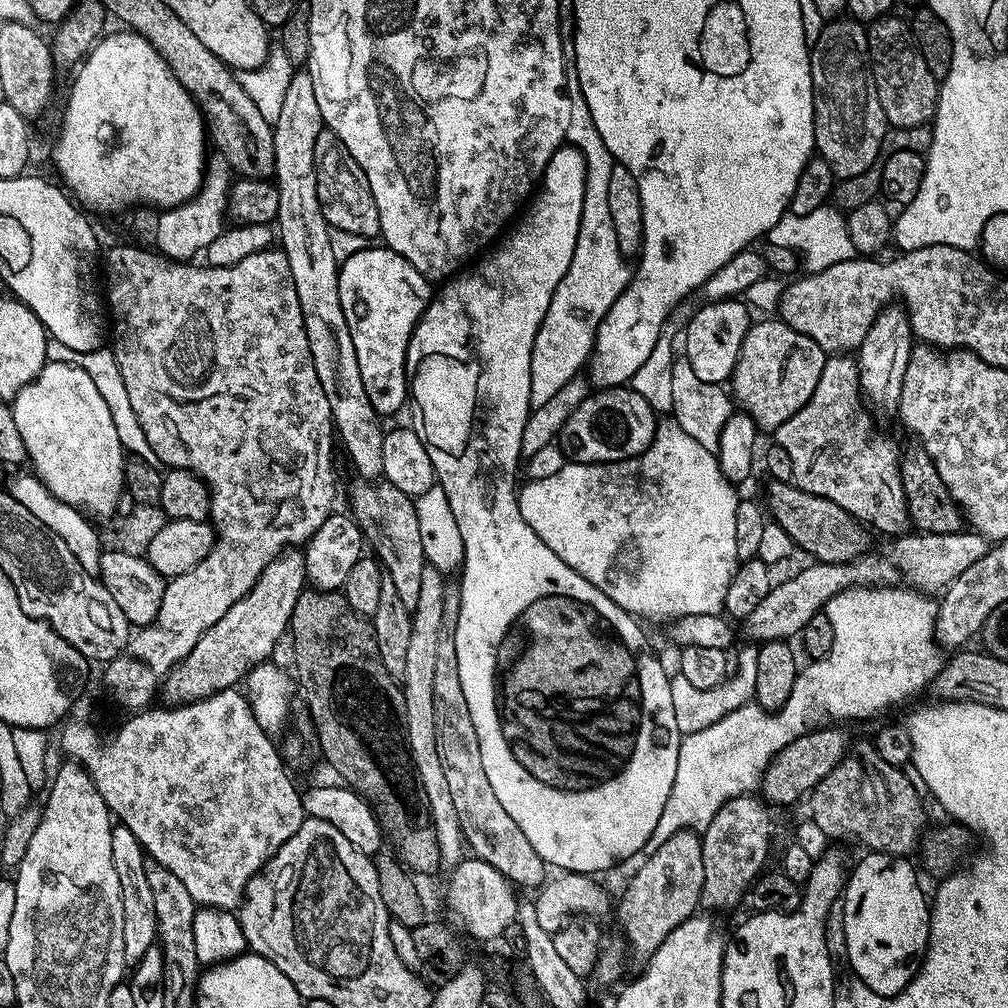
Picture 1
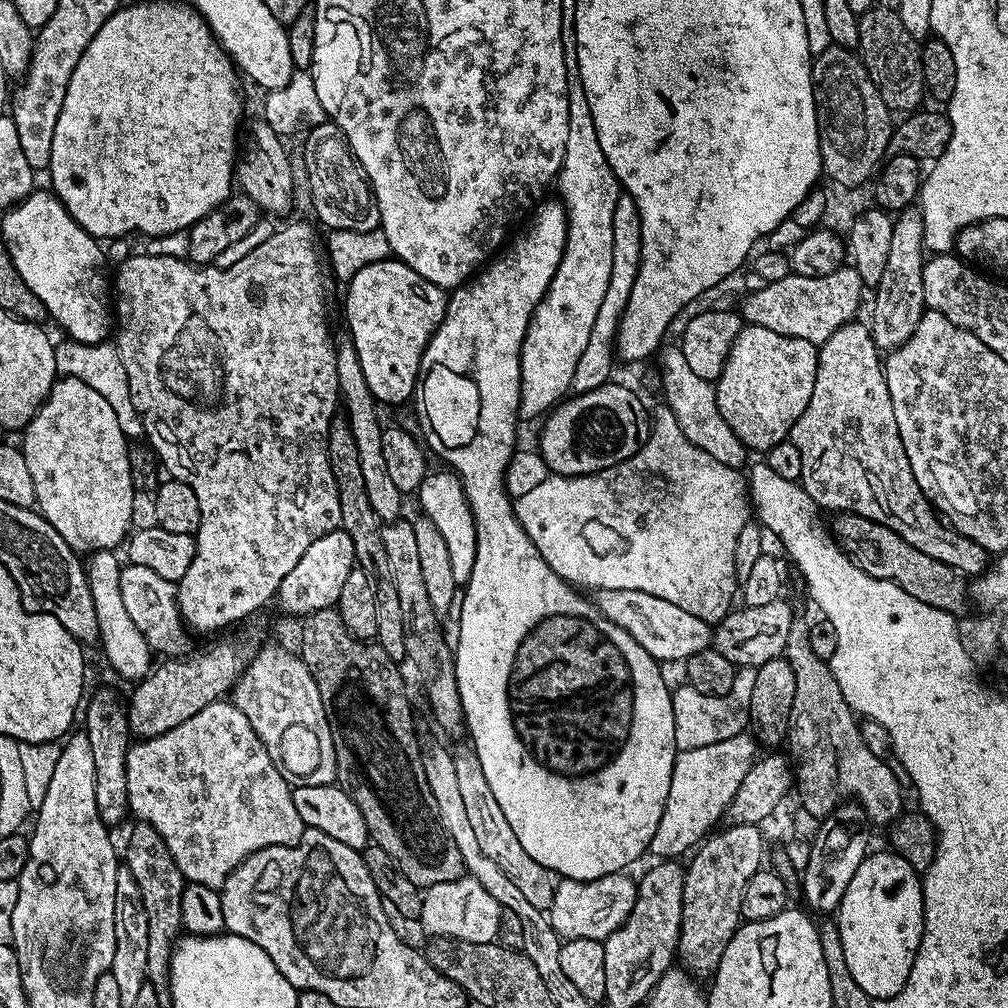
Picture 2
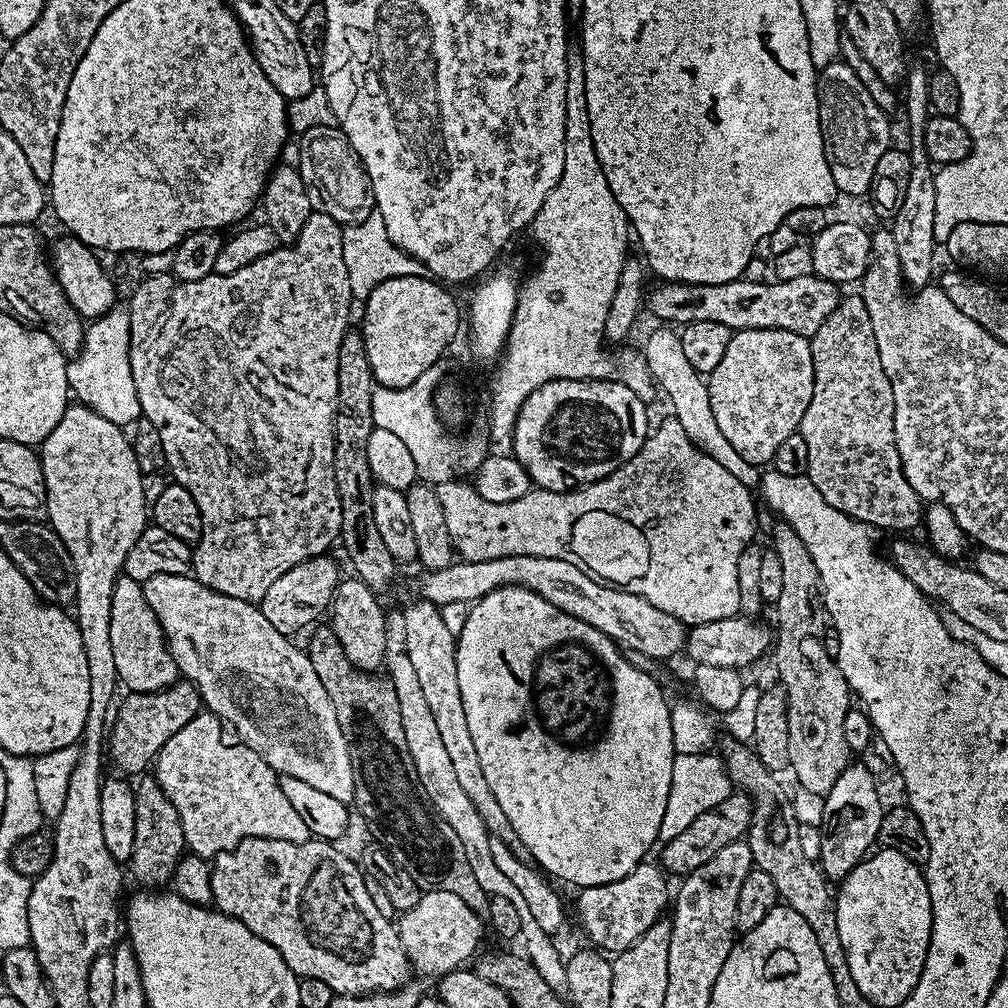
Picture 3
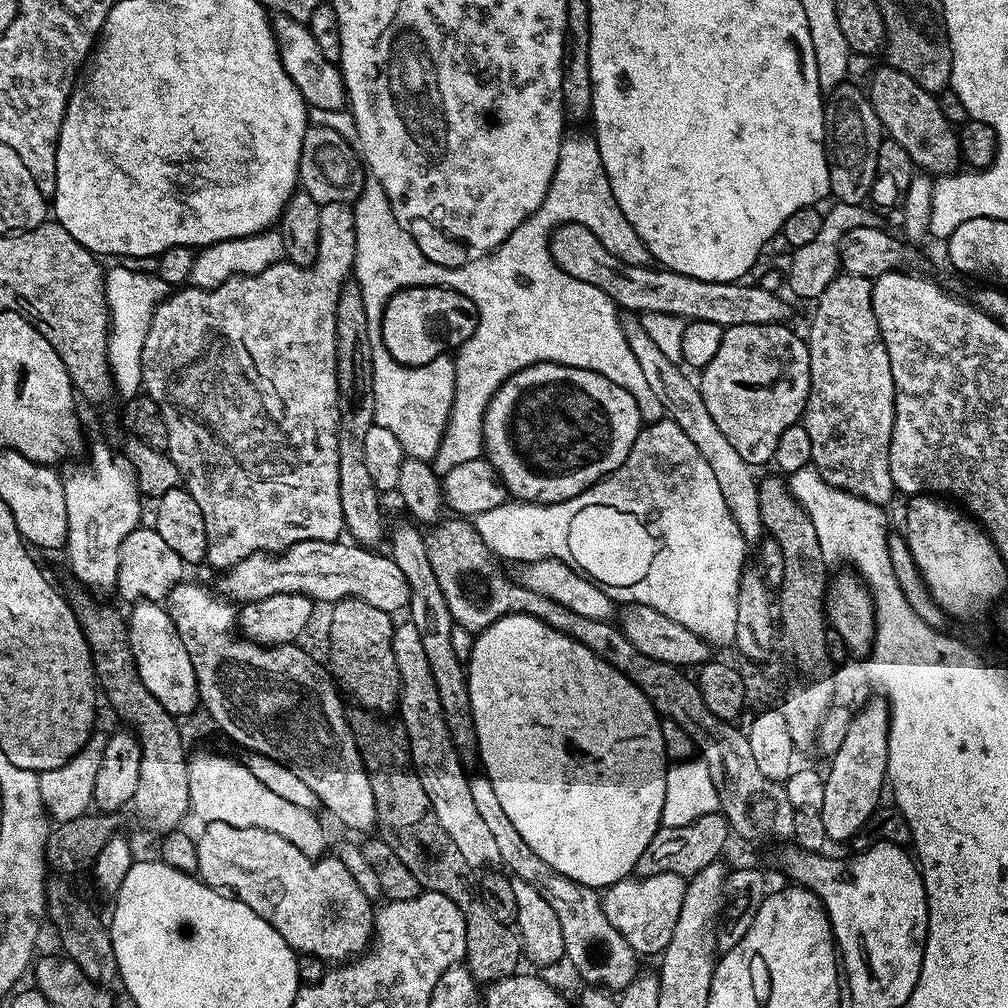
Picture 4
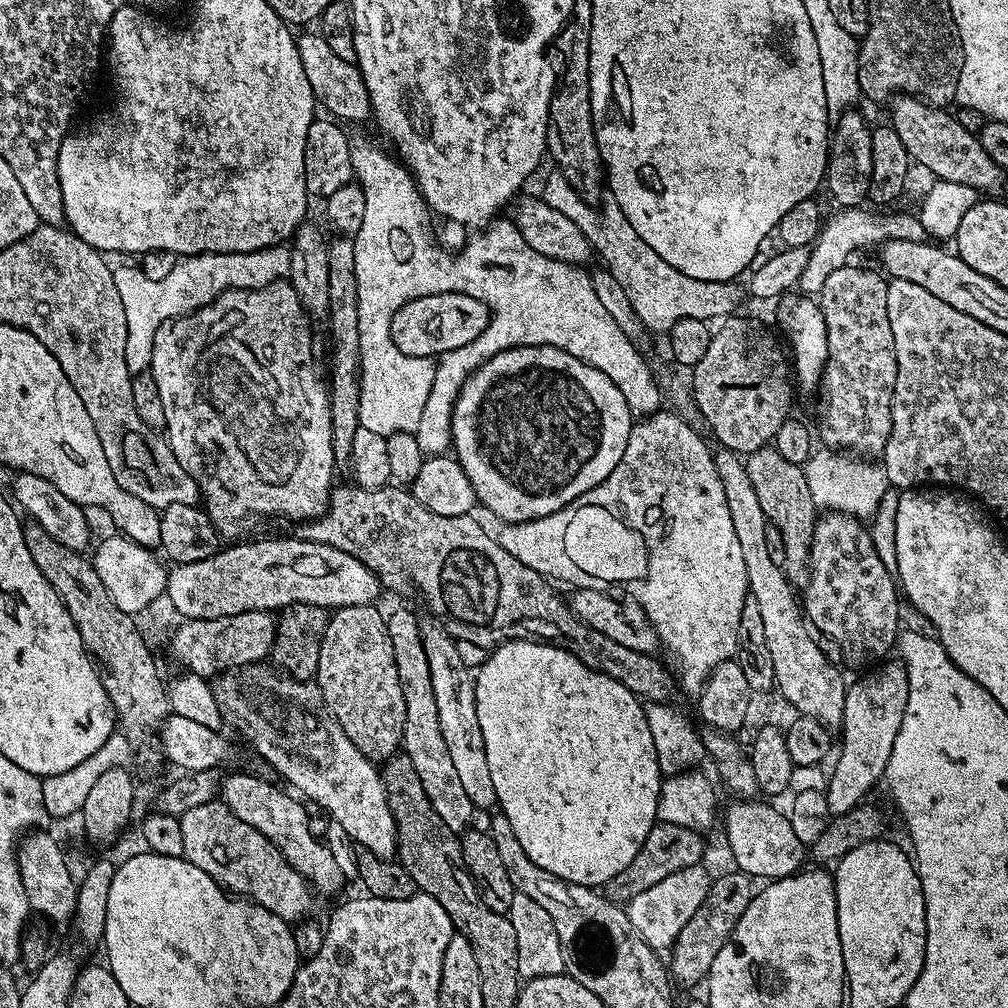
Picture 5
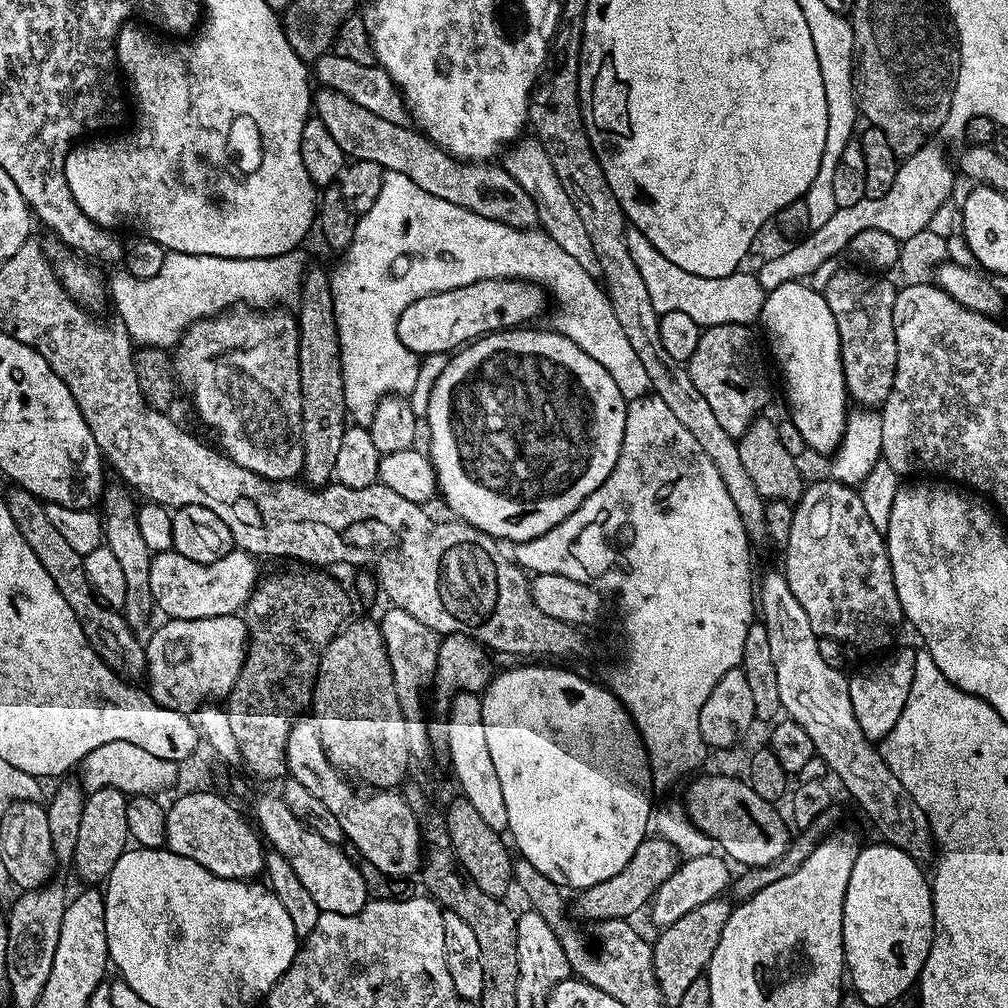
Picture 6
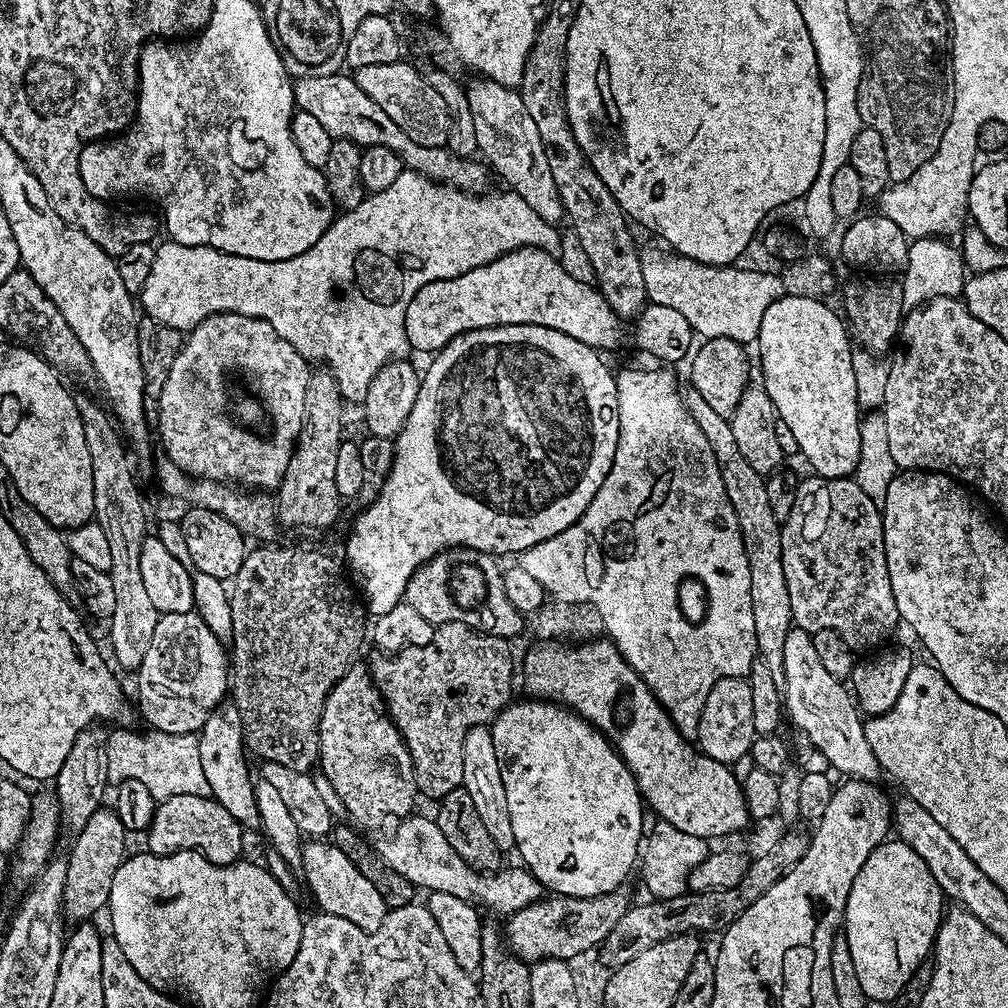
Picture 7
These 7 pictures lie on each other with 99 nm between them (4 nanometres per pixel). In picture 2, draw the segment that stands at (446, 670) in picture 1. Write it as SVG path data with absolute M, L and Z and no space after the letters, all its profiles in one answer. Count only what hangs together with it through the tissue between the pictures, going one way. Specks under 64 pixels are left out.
M475 751L456 752L453 755L454 774L458 777L458 790L462 793L462 802L466 805L466 814L470 818L470 826L474 830L474 835L478 837L478 846L482 846L482 854L490 858L518 886L518 891L534 906L539 912L547 913L548 907L554 902L554 890L557 881L553 873L542 867L530 854L526 854L522 842L514 834L510 822L506 822L506 814L502 814L502 806L494 799L494 794L490 790L490 782L486 782L486 774L482 774L482 766L478 762Z

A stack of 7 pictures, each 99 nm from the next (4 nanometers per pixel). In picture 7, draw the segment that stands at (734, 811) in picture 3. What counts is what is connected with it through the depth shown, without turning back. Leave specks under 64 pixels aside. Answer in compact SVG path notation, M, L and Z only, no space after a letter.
M621 886L597 896L547 895L511 913L507 917L508 925L503 925L502 939L508 951L525 962L569 960L582 950L599 949L628 908L634 904L634 898L626 889Z

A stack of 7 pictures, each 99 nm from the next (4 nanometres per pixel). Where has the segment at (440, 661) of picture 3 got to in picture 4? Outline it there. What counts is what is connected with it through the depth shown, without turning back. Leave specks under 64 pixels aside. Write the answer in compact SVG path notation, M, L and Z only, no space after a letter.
M473 775L468 785L474 807L478 809L478 815L486 821L494 843L498 845L500 864L512 876L522 878L522 882L534 886L534 890L538 890L538 894L542 894L542 898L550 902L554 914L558 914L567 963L572 963L573 970L584 979L585 985L623 990L638 975L638 967L636 968L638 954L626 942L626 938L622 938L622 934L618 934L618 930L610 926L610 920L604 914L601 893L595 888L558 874L550 866L546 866L546 862L542 862L542 858L538 858L538 854L534 854L534 850L526 846L526 842L522 842L522 834L514 830L514 822L510 822L506 810L502 810L498 793L495 792L487 776Z

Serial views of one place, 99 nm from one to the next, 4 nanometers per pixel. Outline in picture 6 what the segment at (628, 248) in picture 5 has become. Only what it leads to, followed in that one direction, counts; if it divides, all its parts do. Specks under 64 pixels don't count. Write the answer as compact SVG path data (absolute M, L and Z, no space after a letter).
M628 228L628 245L630 258L634 258L634 266L642 273L642 282L646 282L646 290L650 293L650 302L654 302L654 310L661 314L681 312L701 326L714 324L746 324L755 325L760 319L760 311L764 305L766 291L759 284L756 274L737 270L722 278L702 278L698 274L690 274L682 270L682 266L674 266L666 254L662 254L643 236L637 228Z

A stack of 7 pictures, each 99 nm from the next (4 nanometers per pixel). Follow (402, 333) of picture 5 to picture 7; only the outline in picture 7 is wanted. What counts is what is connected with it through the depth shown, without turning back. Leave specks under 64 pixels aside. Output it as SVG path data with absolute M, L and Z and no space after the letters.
M519 248L452 280L422 286L406 309L405 334L410 348L435 354L463 332L503 324L546 326L597 350L618 347L621 317L599 288L567 272L556 259L540 248Z

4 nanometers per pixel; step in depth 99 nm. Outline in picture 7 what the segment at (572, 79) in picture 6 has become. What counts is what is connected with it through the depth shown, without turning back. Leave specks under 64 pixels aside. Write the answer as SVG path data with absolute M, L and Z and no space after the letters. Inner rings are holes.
M558 13L556 28L560 33L556 44L552 40L544 44L544 39L552 28L550 20L541 20L534 38L534 46L530 46L530 54L526 58L522 82L518 86L522 106L526 106L531 120L538 125L542 146L546 146L546 162L550 162L550 174L554 174L554 182L564 203L567 219L572 219L576 240L580 243L593 274L596 275L595 287L599 288L600 293L610 302L617 316L635 318L644 311L648 300L646 281L642 279L638 244L632 241L633 229L628 217L618 206L614 194L610 194L606 182L602 182L602 178L598 178L598 174L590 166L582 146L578 146L578 138L574 138L568 125L564 105L564 67L566 36L570 34L572 16L569 13ZM691 386L685 387L682 395L684 405L694 422L698 422L702 434L706 434L710 450L714 450L714 458L722 474L722 486L726 486L726 498L730 498L730 506L734 506L734 514L738 518L742 546L746 550L746 566L750 566L750 606L754 610L754 634L759 659L764 660L766 666L770 666L774 682L783 685L786 634L794 625L786 570L782 570L782 522L774 518L774 513L770 511L765 477L758 470L754 470L754 466L750 466L750 462L746 462L746 457L738 451L738 441L734 439L731 419L714 414L714 410L710 410L710 405L703 400L702 394L698 394L698 390Z

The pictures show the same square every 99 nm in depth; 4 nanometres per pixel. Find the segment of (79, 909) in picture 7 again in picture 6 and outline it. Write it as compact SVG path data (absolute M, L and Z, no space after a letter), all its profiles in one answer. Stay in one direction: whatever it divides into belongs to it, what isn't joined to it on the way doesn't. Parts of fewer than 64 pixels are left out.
M103 788L85 795L82 823L78 829L78 846L72 855L74 869L85 880L85 885L96 886L107 881L110 870L114 870L114 862L118 862L120 855L129 847L126 822L128 802L129 797L117 788Z

